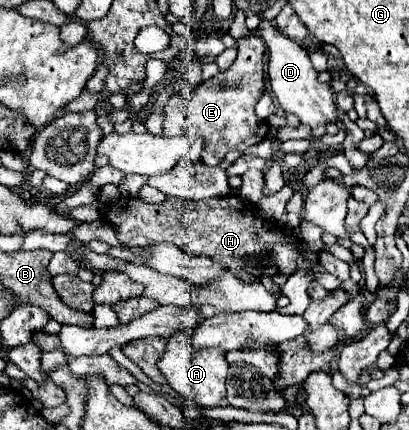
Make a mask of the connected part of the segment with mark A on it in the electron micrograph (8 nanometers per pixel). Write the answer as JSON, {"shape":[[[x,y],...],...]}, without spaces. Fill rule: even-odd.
{"shape":[[[176,333],[168,339],[166,351],[158,361],[158,369],[166,377],[168,385],[180,395],[194,399],[202,407],[218,407],[224,401],[226,393],[226,377],[228,377],[228,361],[224,349],[196,349],[190,341],[188,333]]]}

